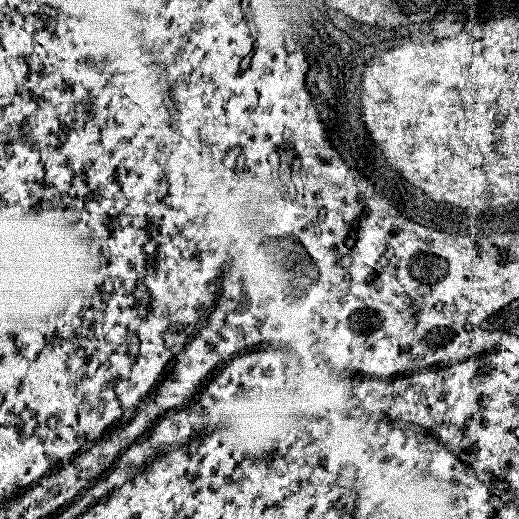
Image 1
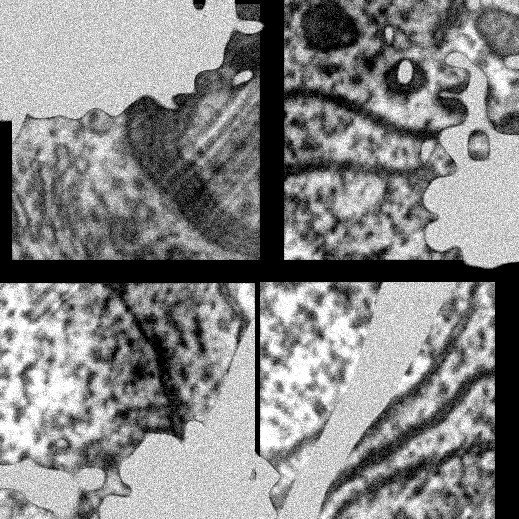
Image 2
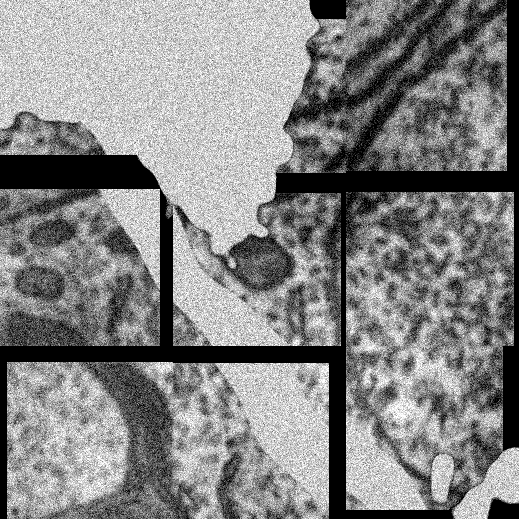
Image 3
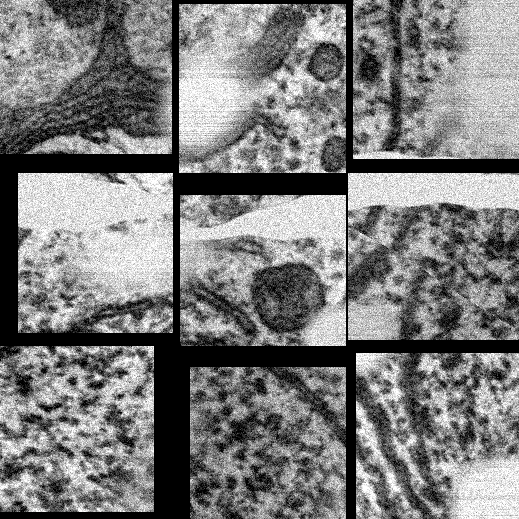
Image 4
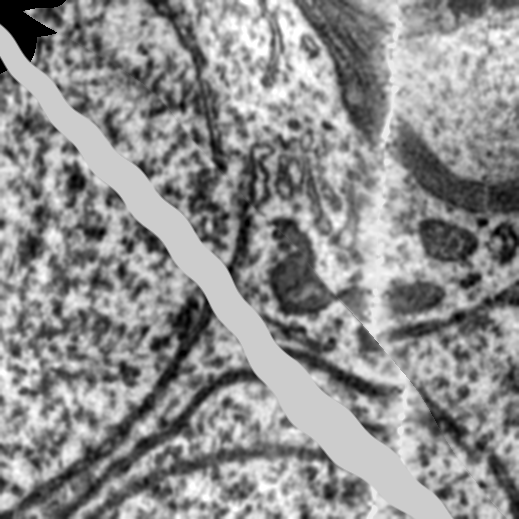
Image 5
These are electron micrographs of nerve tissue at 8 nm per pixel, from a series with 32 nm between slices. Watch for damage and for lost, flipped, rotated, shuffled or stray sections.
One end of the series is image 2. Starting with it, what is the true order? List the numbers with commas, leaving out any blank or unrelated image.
2, 5, 3, 1, 4

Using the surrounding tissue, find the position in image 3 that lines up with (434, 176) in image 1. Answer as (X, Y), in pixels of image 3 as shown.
(63, 370)

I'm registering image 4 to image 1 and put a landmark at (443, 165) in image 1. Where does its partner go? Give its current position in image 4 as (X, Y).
(230, 15)

